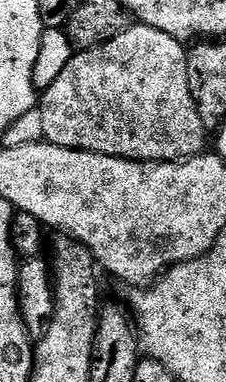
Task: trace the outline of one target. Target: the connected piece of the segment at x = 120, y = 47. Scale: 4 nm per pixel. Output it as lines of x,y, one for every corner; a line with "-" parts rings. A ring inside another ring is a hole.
135,23
133,26
125,28
120,34
111,36
100,46
74,54
67,65
64,66
60,76
41,93
40,109
43,114
45,139
56,146
75,148
85,152
99,152
105,156
119,156
125,160
140,160
143,162
177,162
188,160
191,156
203,155
207,151
206,135
208,135
208,129
200,118
200,114
194,106
194,96
190,93
186,53
187,49
184,47
183,41
164,34
164,30
156,30
147,24

